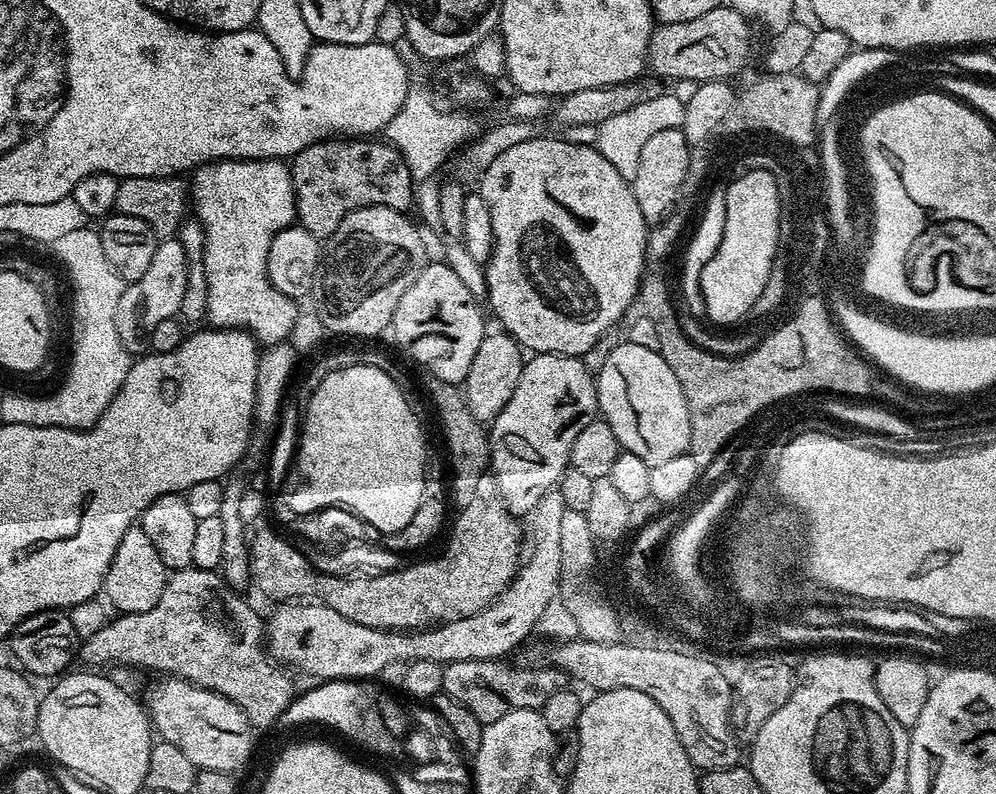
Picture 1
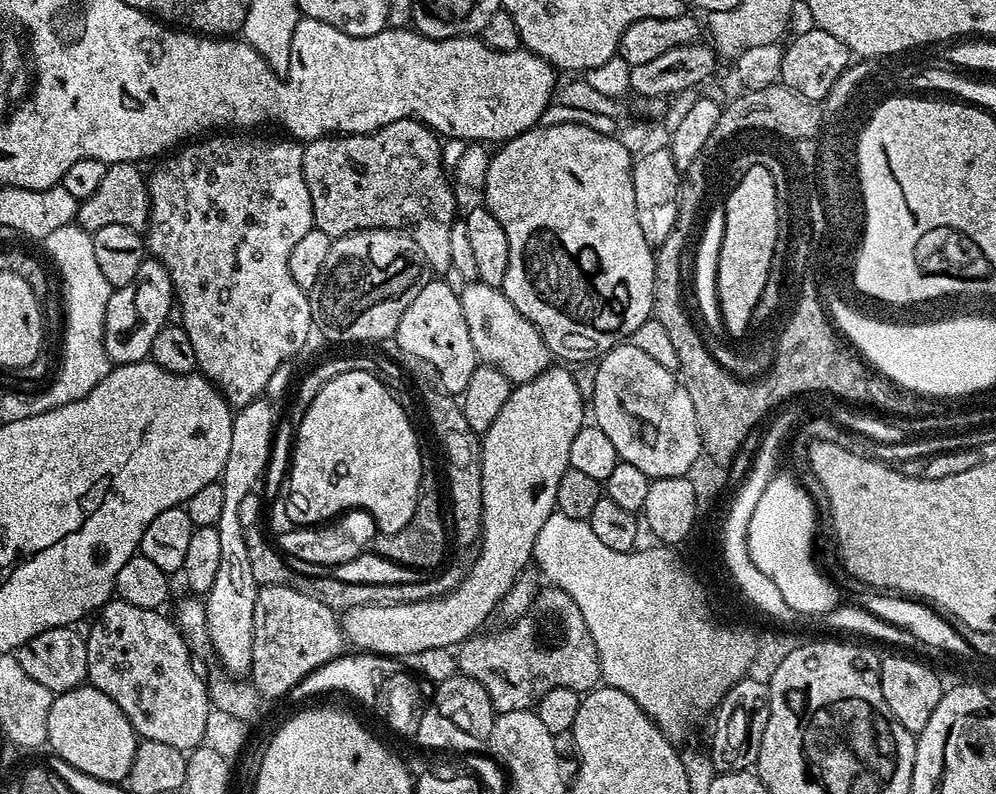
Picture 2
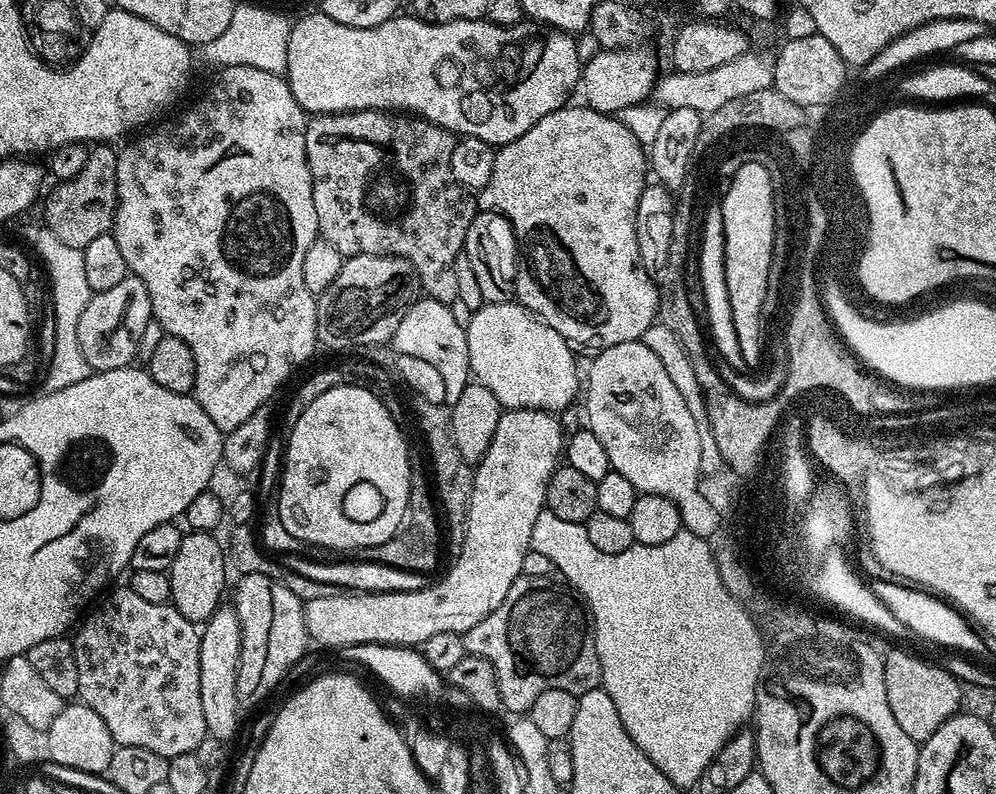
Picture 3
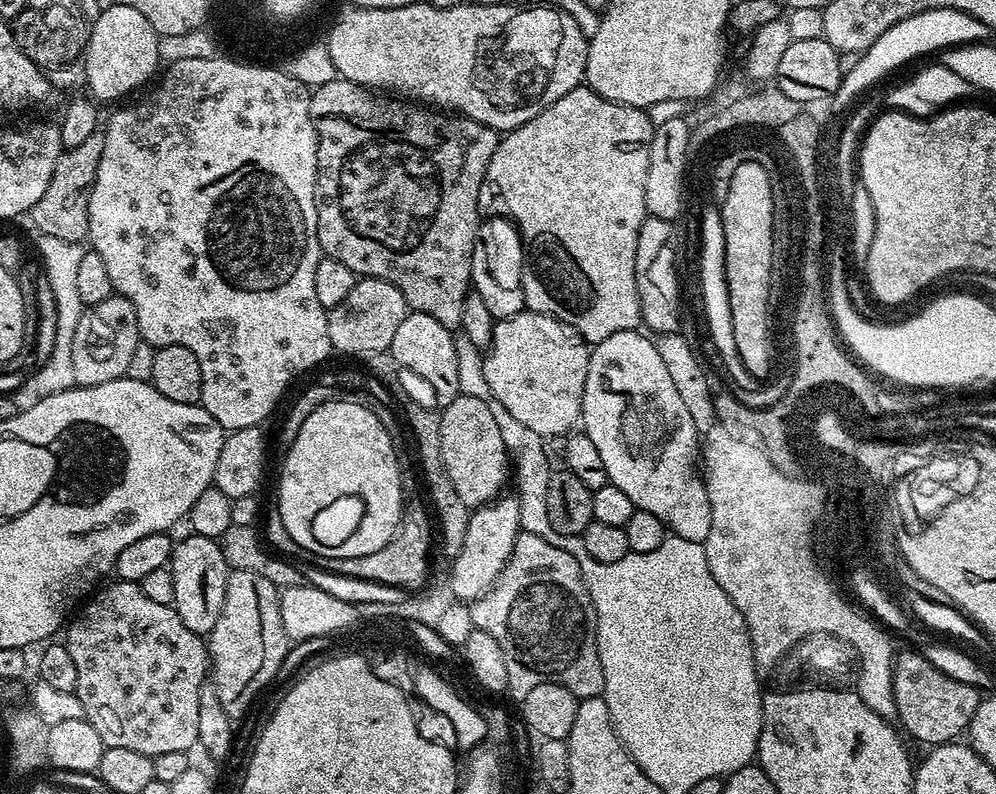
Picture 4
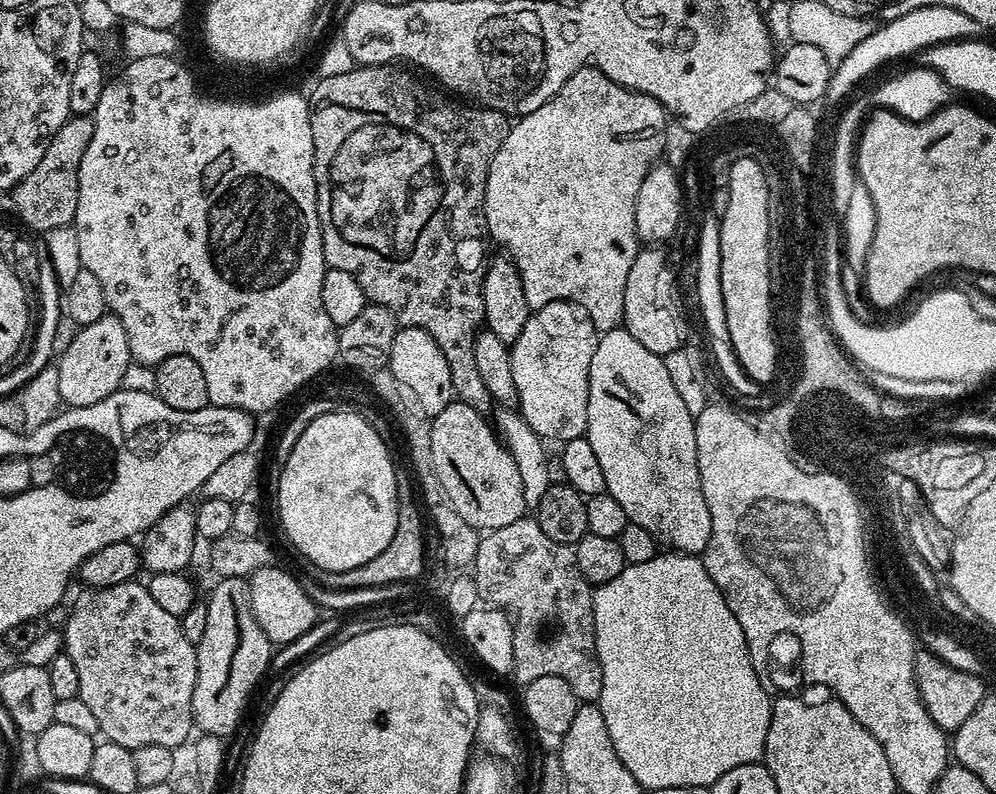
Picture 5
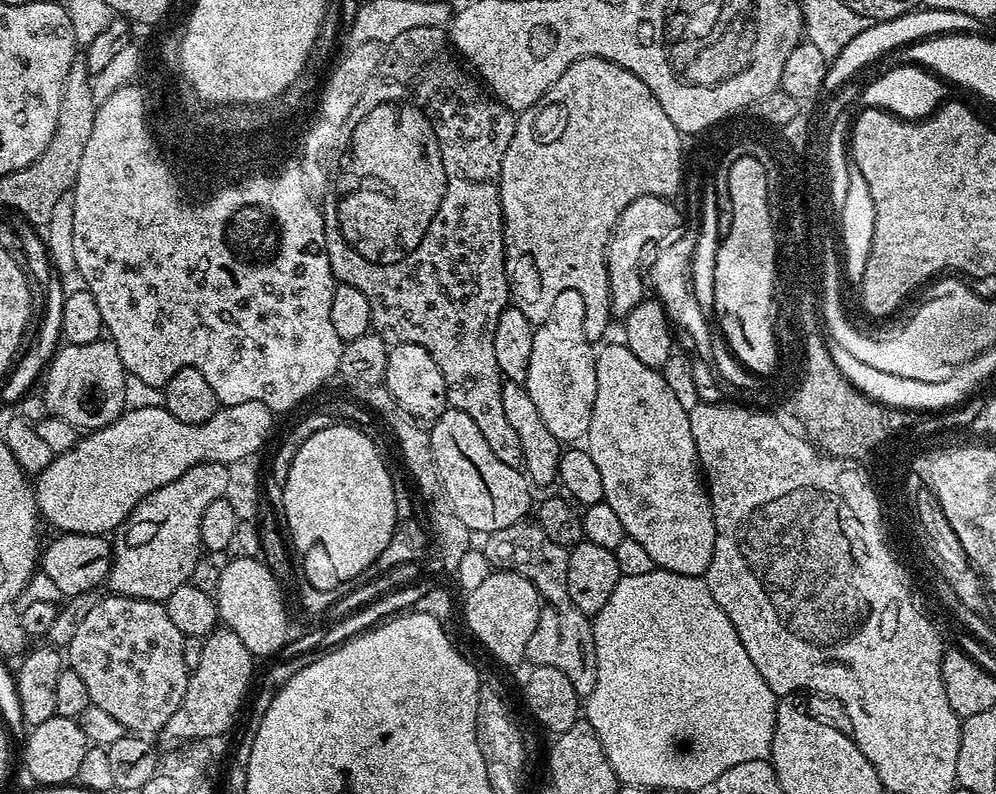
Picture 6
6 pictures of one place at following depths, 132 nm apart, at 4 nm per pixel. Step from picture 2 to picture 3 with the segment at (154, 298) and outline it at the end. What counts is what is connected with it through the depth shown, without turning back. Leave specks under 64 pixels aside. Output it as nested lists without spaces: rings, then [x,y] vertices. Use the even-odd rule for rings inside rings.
[[[130,274],[110,290],[93,294],[78,321],[78,346],[82,346],[89,369],[105,372],[129,367],[136,360],[136,342],[152,319],[150,290],[142,278]]]

